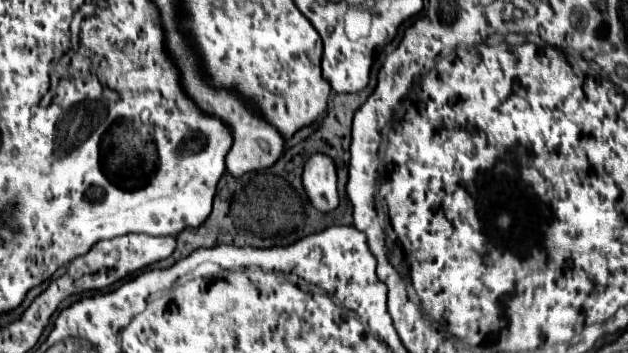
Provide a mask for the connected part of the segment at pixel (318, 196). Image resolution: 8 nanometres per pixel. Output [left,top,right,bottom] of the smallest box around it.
[302,153,338,213]

